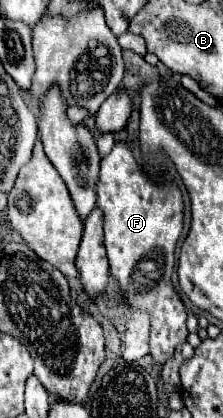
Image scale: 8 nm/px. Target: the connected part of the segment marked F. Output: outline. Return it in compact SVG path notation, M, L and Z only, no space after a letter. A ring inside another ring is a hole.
M117 142L115 148L111 150L109 156L101 160L101 174L97 182L97 208L103 212L103 222L105 222L105 248L107 248L107 258L111 266L111 276L117 280L125 304L131 312L147 312L151 316L151 332L149 332L149 356L153 364L165 364L167 360L173 358L175 350L179 344L187 342L189 330L185 326L187 312L185 306L179 298L179 294L173 288L171 274L173 274L173 250L179 240L181 228L183 228L183 198L171 180L165 184L155 184L151 182L139 168L137 160L133 158L131 150L127 144Z

